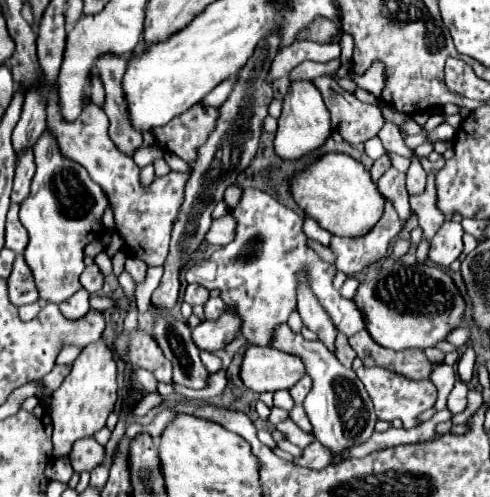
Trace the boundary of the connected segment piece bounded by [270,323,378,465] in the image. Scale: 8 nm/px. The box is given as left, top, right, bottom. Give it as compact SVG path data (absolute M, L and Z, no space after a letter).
M280 323L280 327L276 327L270 347L302 357L308 375L314 381L312 391L304 401L304 409L312 423L312 433L332 453L332 465L344 461L344 453L350 447L364 443L374 433L374 423L378 421L364 385L352 369L346 369L336 355L324 347L324 343L306 341L300 333L292 333L288 323Z

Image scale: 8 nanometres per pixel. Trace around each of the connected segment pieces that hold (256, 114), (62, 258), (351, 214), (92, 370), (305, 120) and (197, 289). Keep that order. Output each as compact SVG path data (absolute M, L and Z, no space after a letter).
M272 33L268 39L264 39L258 45L256 53L250 57L250 61L238 73L238 83L236 83L232 95L220 105L220 119L216 123L214 133L198 149L198 159L196 159L196 163L192 163L192 175L186 183L186 199L184 199L178 219L174 223L170 253L164 263L164 277L152 295L152 305L158 309L172 309L176 305L178 291L180 291L178 271L182 265L188 263L190 253L194 253L198 249L200 241L204 239L206 231L210 229L210 223L212 223L210 215L212 215L214 203L224 199L224 189L228 185L236 183L236 177L250 165L250 161L256 155L256 149L260 143L262 121L268 115L268 105L272 101L272 87L266 83L266 75L272 65L272 59L278 53L278 47L280 47L280 37L276 33Z
M44 131L36 141L34 155L36 175L32 179L32 191L20 203L20 221L30 235L24 257L36 275L34 281L40 297L50 303L62 303L82 289L78 277L84 271L84 247L102 233L102 215L108 199L84 167L60 153L56 137L50 131Z
M328 153L306 171L296 173L292 181L292 195L310 217L338 237L366 235L382 217L386 203L386 197L378 191L370 171L360 161L344 153Z
M98 339L96 343L90 343L80 351L76 361L72 363L70 375L52 393L50 419L54 425L54 437L52 437L54 457L68 455L76 439L94 435L106 425L106 417L112 413L118 399L116 375L118 375L118 367L114 361L114 351L104 339Z
M292 81L286 97L284 97L284 107L282 115L278 119L278 131L274 139L274 149L276 155L286 159L286 161L296 161L304 157L310 151L316 151L326 143L330 137L332 127L330 127L330 115L328 109L324 107L320 91L316 91L312 81Z
M188 285L184 291L184 301L190 305L204 305L208 301L208 289L200 285Z

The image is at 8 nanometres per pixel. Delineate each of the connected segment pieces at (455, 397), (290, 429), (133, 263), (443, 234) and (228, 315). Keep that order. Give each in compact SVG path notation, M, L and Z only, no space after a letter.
M458 379L450 397L448 397L448 411L450 413L460 413L466 409L466 393L468 393L468 385Z
M291 419L278 423L276 429L284 435L284 439L288 439L290 443L294 443L300 449L304 449L306 445L310 445L310 441L312 441L312 437L308 433L304 433L300 427L296 427L296 424Z
M128 257L128 259L126 259L126 267L124 267L124 269L132 275L132 279L134 279L136 283L142 283L142 281L144 281L144 277L146 277L146 269L148 269L148 265L146 265L142 259Z
M446 219L430 241L430 261L434 261L438 267L448 267L454 259L458 259L458 255L462 253L462 235L462 225Z
M228 307L228 311L220 315L220 319L202 321L198 327L192 329L194 343L202 351L210 351L210 353L224 349L238 333L240 333L240 319L232 315L232 307Z

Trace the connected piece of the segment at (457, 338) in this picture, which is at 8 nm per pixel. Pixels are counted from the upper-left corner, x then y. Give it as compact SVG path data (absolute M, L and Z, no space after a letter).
M463 327L463 328L456 328L450 335L447 337L447 341L453 345L455 345L457 348L467 345L468 338L470 336L470 327Z

